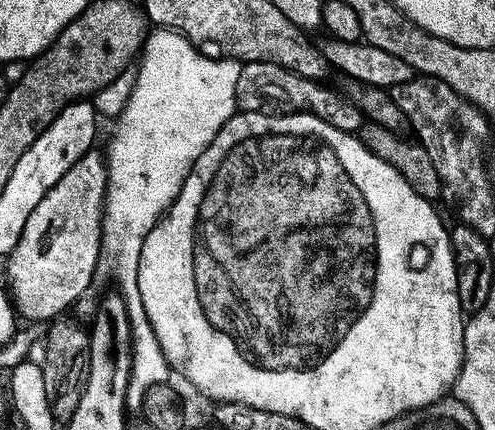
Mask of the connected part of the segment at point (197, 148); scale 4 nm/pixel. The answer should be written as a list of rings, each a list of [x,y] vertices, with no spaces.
[[[154,28],[146,36],[143,52],[140,54],[141,66],[137,69],[137,78],[133,81],[133,90],[125,101],[125,110],[117,121],[117,130],[113,133],[113,142],[107,148],[107,168],[109,183],[104,212],[117,224],[117,233],[121,238],[117,241],[117,279],[121,283],[119,292],[125,299],[129,327],[131,330],[131,348],[133,366],[129,372],[125,404],[130,410],[140,410],[143,399],[156,385],[166,384],[171,370],[163,351],[159,347],[159,339],[155,339],[155,331],[147,319],[147,311],[143,311],[143,299],[139,299],[139,255],[143,251],[143,243],[147,235],[156,227],[157,222],[165,216],[165,210],[172,205],[193,164],[203,155],[203,151],[215,139],[218,131],[233,118],[237,108],[237,80],[241,65],[236,60],[220,61],[217,57],[208,57],[200,53],[198,46],[189,38],[174,29]]]

